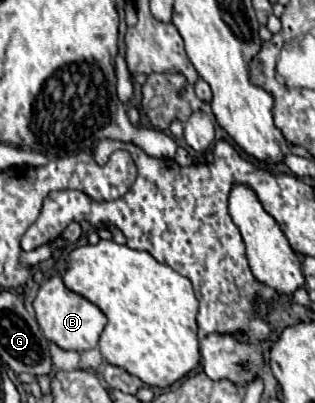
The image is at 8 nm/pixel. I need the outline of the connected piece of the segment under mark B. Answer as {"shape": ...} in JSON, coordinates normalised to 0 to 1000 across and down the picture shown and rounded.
{"shape":[[[168,685],[124,710],[124,725],[105,744],[105,764],[111,764],[111,789],[117,789],[143,839],[200,868],[263,873],[263,868],[302,864],[314,849],[314,834],[340,804],[333,779],[302,754],[270,744],[263,734],[213,720],[194,685]]]}

